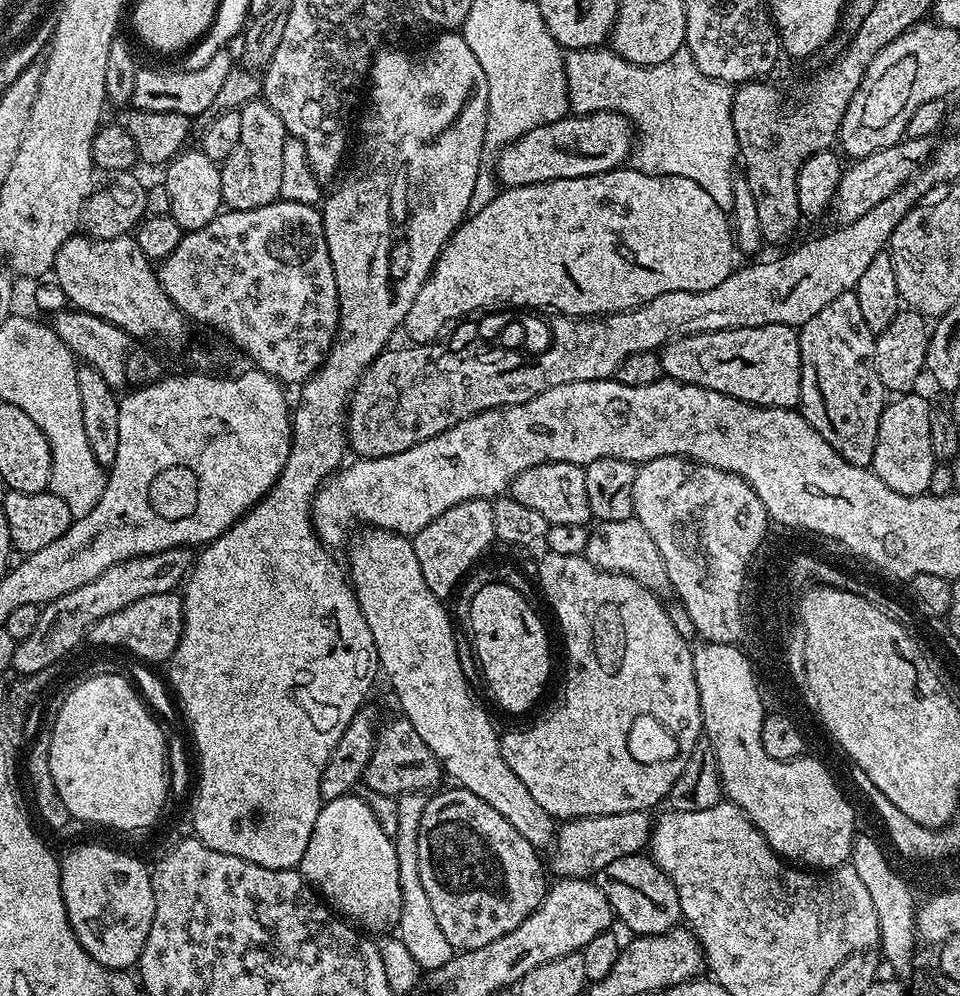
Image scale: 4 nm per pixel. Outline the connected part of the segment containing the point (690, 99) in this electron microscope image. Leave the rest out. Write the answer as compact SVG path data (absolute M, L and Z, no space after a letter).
M608 46L574 48L565 55L564 69L566 70L566 82L568 83L568 102L571 111L575 115L589 116L591 112L617 112L626 117L627 120L632 121L635 140L630 157L631 167L651 176L681 176L682 178L690 178L690 182L698 182L698 186L702 186L702 190L706 190L706 194L710 194L710 198L714 198L714 202L718 202L718 206L725 214L731 213L734 206L734 182L737 179L732 171L735 168L737 171L738 168L738 145L736 143L734 118L732 117L733 85L723 84L721 80L715 80L706 74L702 74L702 70L698 70L698 62L694 62L694 58L687 46L679 48L674 54L670 54L670 58L666 58L666 62L658 62L657 64L635 64L626 58L622 58Z

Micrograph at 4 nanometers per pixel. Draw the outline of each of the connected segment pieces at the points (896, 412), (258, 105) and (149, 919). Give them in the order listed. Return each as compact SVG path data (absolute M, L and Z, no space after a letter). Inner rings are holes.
M916 390L905 392L885 403L882 418L878 418L878 438L874 442L874 458L870 465L890 490L907 496L927 493L930 474L934 474L938 462L930 446L930 418L934 405L918 393Z
M262 98L243 104L238 111L242 118L238 146L234 146L230 158L220 164L223 207L234 212L258 210L258 206L270 206L280 199L282 146L286 146L289 137L282 118L278 118L278 114L274 114L274 110Z
M80 844L60 860L62 902L66 906L70 926L82 950L86 950L86 954L90 954L94 962L107 968L128 970L131 964L132 967L139 965L150 926L154 922L152 872L144 869L145 861L137 856L127 856L126 853L119 852L116 848L107 848L104 844Z

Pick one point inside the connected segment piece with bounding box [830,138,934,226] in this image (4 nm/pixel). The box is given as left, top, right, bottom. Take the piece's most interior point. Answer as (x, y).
(866, 182)

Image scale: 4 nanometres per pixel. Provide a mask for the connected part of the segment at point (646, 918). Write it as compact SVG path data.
M637 854L618 858L618 862L610 862L610 866L597 872L594 882L602 894L606 894L615 919L619 923L621 920L632 931L633 937L657 936L681 923L678 890L674 882L670 882L665 872L653 862L651 855Z

